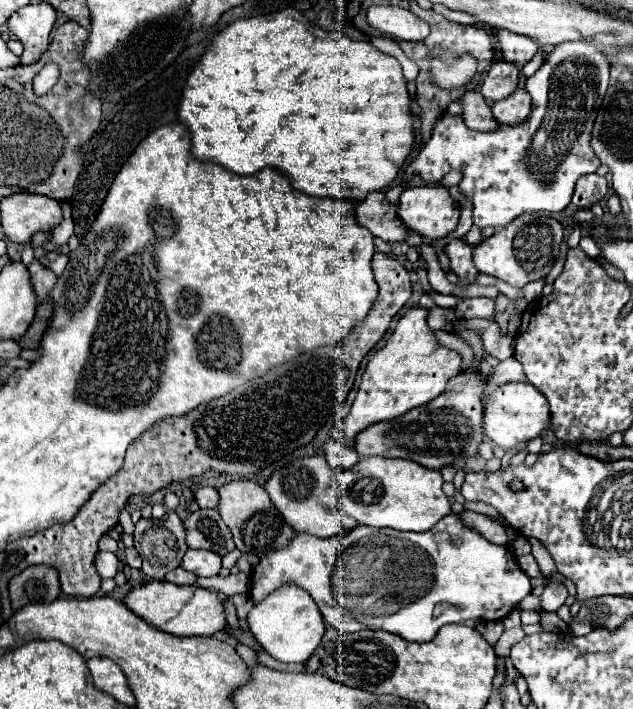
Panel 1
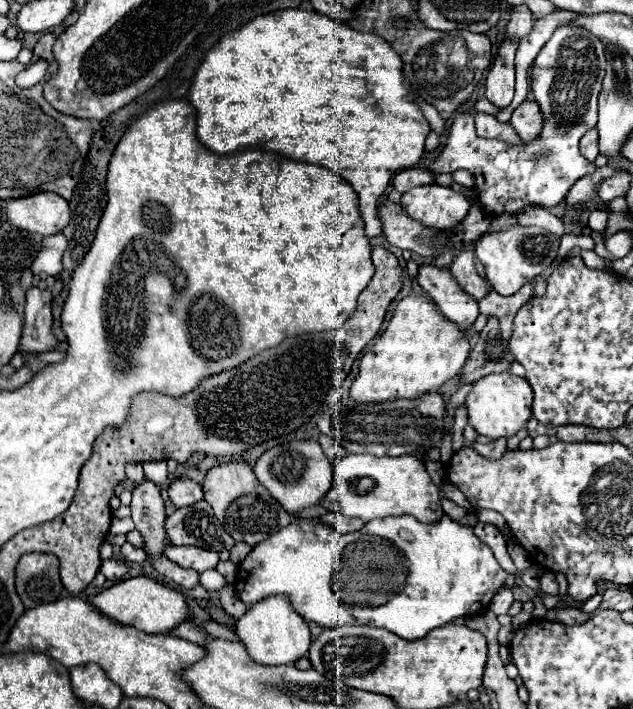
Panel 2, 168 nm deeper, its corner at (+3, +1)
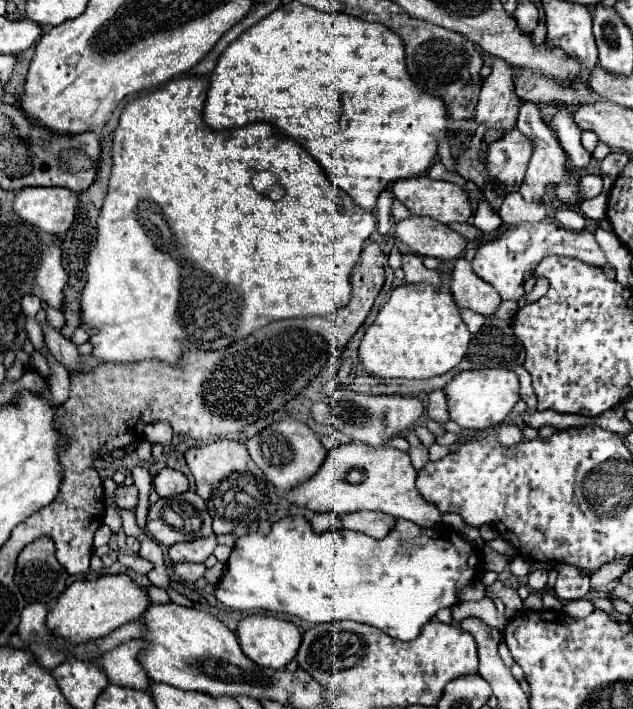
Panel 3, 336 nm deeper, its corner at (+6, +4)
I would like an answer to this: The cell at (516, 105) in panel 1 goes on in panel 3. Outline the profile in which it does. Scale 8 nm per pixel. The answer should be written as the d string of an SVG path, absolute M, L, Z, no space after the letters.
M525 102L519 110L519 116L517 116L517 130L525 132L525 136L529 140L533 140L533 154L531 154L531 160L529 160L529 166L527 166L527 174L525 174L525 180L519 188L521 196L527 200L527 202L541 202L543 200L543 194L545 194L545 186L547 184L555 184L557 186L557 198L567 202L567 204L579 204L577 200L577 180L569 176L567 172L567 156L565 152L561 150L553 130L543 122L541 118L541 112L539 112L539 106L537 104L529 104Z

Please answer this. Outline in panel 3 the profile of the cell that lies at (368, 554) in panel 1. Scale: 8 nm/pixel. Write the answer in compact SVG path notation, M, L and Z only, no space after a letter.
M287 516L287 518L281 518L277 522L273 522L271 526L271 532L267 536L263 536L261 532L251 532L251 534L245 534L241 536L235 546L233 546L233 552L229 556L229 562L227 562L227 572L225 576L221 578L219 586L217 586L217 600L233 610L241 610L241 612L255 612L255 610L265 610L265 612L273 612L273 614L289 614L289 616L295 616L295 618L301 618L301 620L307 620L307 622L313 622L313 624L323 624L323 622L337 622L337 620L355 620L355 622L363 622L363 624L369 624L369 626L375 626L379 630L383 630L385 634L389 634L391 638L397 638L397 640L415 640L419 634L421 634L421 628L431 622L431 618L437 614L437 610L441 608L451 608L459 602L459 592L467 586L467 584L473 584L473 576L475 572L471 572L471 562L479 562L479 554L477 550L457 532L439 532L439 530L425 530L409 520L401 520L397 518L395 520L395 526L389 530L389 534L381 540L375 540L371 536L365 536L363 532L351 532L351 530L327 530L327 532L313 532L309 520L305 516Z

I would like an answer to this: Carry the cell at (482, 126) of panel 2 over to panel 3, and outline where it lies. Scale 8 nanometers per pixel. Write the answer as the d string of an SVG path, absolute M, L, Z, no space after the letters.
M517 128L509 130L499 140L489 142L487 170L491 180L499 184L505 192L519 190L531 152L533 148L529 138L525 138Z

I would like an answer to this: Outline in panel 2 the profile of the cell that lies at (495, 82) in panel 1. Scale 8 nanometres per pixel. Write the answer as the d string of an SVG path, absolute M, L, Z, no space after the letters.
M504 39L500 41L498 57L494 59L488 75L486 75L486 99L496 105L498 109L504 109L512 103L514 97L514 53L516 53L516 39Z

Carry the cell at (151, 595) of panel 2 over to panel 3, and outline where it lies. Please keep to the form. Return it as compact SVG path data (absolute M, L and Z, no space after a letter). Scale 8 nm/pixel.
M127 574L119 576L99 576L91 582L73 582L63 594L61 600L51 608L47 616L47 624L55 636L67 638L69 642L81 644L89 640L103 638L117 630L123 624L141 620L143 614L149 610L151 598L143 586L139 586Z

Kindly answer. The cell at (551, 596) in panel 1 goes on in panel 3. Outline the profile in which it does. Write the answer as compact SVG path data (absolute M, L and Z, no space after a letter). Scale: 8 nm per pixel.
M539 568L529 574L529 588L531 590L543 590L547 586L547 570Z

